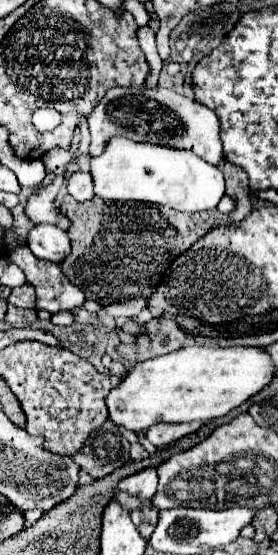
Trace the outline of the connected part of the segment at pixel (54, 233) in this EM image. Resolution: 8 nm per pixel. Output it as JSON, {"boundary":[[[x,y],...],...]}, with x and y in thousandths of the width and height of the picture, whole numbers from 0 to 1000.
{"boundary":[[[122,405],[122,413],[101,420],[94,438],[129,463],[165,470],[216,474],[223,463],[252,456],[245,423],[201,405]]]}

